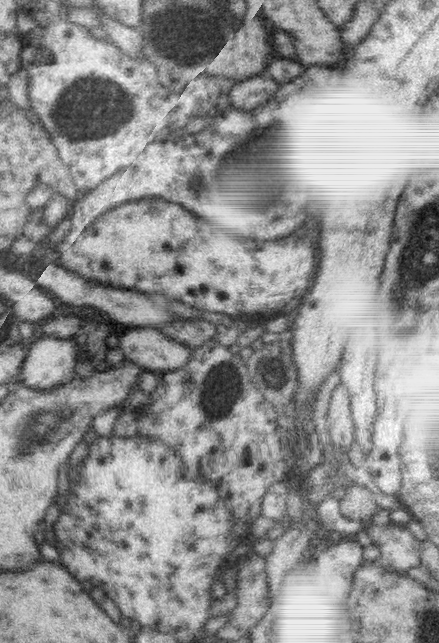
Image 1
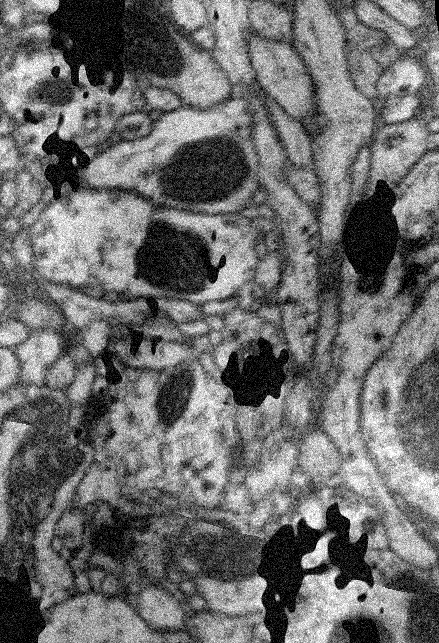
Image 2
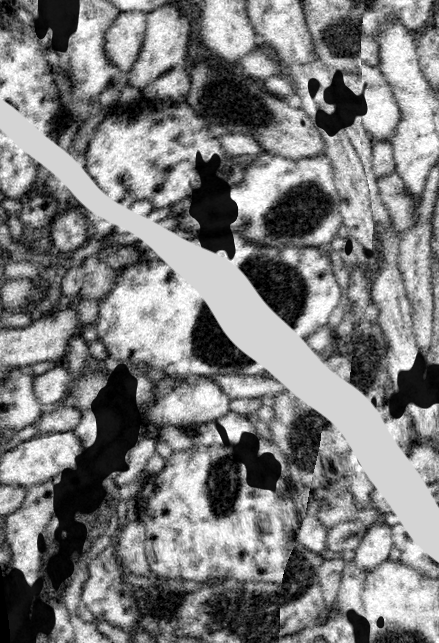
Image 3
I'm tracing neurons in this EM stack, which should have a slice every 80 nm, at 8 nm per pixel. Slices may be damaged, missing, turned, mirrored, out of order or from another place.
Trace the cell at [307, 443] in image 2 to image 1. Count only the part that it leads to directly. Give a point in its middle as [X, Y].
[360, 504]

